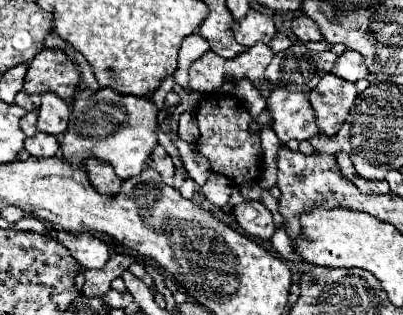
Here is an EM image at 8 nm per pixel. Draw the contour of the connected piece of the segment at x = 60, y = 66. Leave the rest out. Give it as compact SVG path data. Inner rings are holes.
M43 48L29 64L25 74L25 92L43 94L47 90L71 102L79 84L79 72L63 50Z

